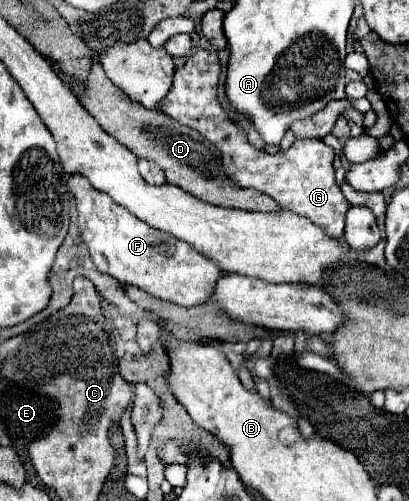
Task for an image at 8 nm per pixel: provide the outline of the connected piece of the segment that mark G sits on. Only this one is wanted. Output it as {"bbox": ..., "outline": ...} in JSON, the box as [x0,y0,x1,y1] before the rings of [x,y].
{"bbox":[160,49,350,239],"outline":[[[198,49],[192,57],[188,57],[186,65],[176,69],[174,85],[170,93],[164,97],[160,109],[168,113],[182,125],[198,129],[208,141],[212,141],[220,155],[226,173],[236,185],[256,189],[260,193],[270,195],[282,209],[294,211],[302,217],[308,217],[314,225],[326,231],[332,239],[344,239],[344,221],[350,209],[350,203],[342,195],[340,187],[334,181],[334,157],[336,151],[328,147],[320,139],[302,139],[294,141],[292,147],[278,155],[268,155],[264,149],[254,149],[244,131],[240,131],[220,107],[216,99],[216,85],[220,77],[220,61],[214,53]]]}

